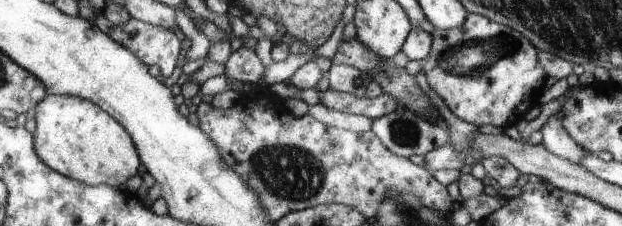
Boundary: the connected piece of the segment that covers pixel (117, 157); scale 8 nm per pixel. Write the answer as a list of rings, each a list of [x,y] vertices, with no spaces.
[[[48,94],[35,109],[37,154],[54,171],[85,184],[112,187],[125,184],[140,171],[140,155],[126,127],[90,100]]]

